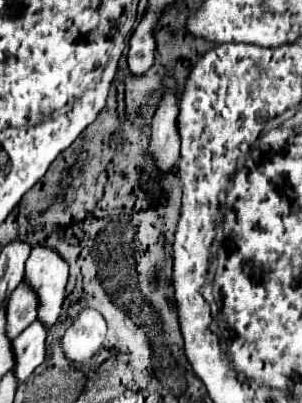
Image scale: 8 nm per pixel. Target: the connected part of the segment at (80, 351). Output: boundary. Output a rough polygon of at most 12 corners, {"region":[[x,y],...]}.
{"region":[[84,308],[62,336],[74,364],[102,346],[106,320]]}

